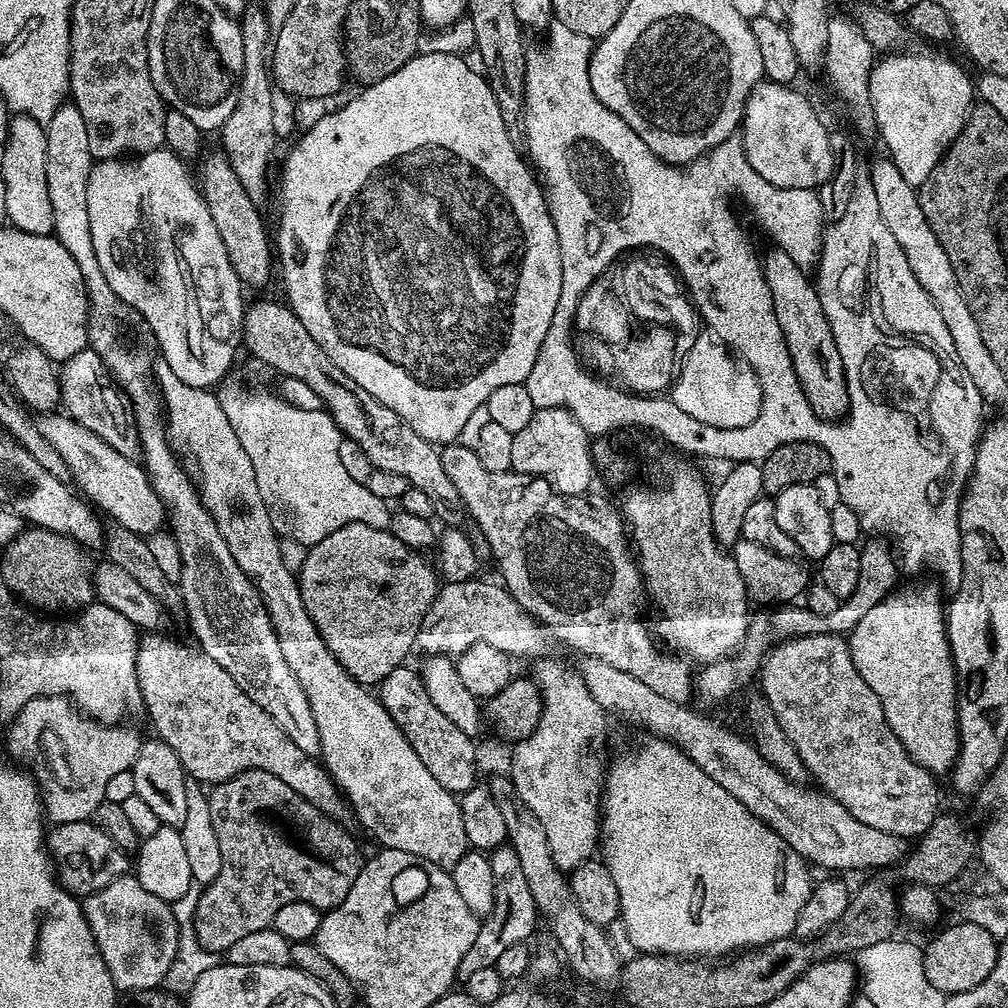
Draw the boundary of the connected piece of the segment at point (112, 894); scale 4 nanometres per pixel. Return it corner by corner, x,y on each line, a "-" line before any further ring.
129,874
83,897
82,907
116,989
127,994
163,985
166,972
174,962
179,938
178,922
169,901
154,898
154,894
145,890
135,875

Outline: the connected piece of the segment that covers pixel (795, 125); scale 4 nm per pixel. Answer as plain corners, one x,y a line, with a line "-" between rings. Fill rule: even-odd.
761,82
752,90
746,106
742,121
742,139
746,158
770,186
779,188
810,188
819,189
821,184
827,182
836,169
836,153
832,150
832,137
830,128
820,121
816,108
795,87
787,84
774,84

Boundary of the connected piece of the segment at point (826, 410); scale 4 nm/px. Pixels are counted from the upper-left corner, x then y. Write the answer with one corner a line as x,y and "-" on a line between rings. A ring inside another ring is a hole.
775,246
769,249
768,253
763,253
762,267
770,290
774,318
778,318
786,350
790,350
794,374
798,374
798,382
814,414
824,420
839,421
848,411
846,374
838,346
834,342
834,334
830,330
830,322
826,322
822,302
816,293
815,283
809,273
807,276
804,273
807,271
794,262
794,258

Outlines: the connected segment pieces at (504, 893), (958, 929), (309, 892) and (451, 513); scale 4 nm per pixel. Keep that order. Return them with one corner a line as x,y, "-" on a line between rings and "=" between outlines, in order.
501,846
491,853
491,864
496,889
493,894
492,912
483,917
478,938
474,938
474,946
466,950
466,958
456,971
461,981
470,978
477,970
495,968
498,958
509,946
525,943
528,935
538,924
538,913
534,894
530,894
530,886
526,886
526,874
522,874
522,865
518,862
518,854
510,846
=
957,922
938,933
928,945
923,945
926,978
938,991
951,994
974,990
994,970
998,958
998,940
987,930
965,922
=
246,770
234,778
211,785
208,801
210,802
210,822
214,822
214,834
218,834
218,850
222,850
222,870
218,870
218,878
214,878
212,884
204,885
204,893
198,900
197,910
194,911
194,928
197,931
198,942
206,951
215,954
227,953
228,948
234,946
238,938
242,938
242,934
254,934
254,930
269,927
274,914
278,914
279,908
286,906
286,902
310,902
315,908
327,910
337,908
346,898
346,894
350,894
350,886
354,886
354,878
358,878
362,863
362,855
360,856
360,848
356,845
355,838
350,833
343,832
332,821
335,819
331,815
319,812
313,804
306,802
306,798
290,790
290,786
282,782
282,778
274,778
274,774
266,774
266,770
=
260,300
257,304
249,303
244,309
244,339
243,347
256,360
261,360
268,368
280,372
281,377
289,376
298,378
298,382
306,382
318,398
322,398
325,409
336,427
347,439
354,441
366,454
378,470
390,470
390,474
402,474
408,479
411,487
423,490
430,497
435,519
441,520
444,526
460,526
466,520
466,509
462,498
455,488
454,482
450,482
450,474
442,467
437,445
432,444
426,438
413,430
390,406
382,406
354,378
346,378
334,362
310,338
310,330
298,322
298,318
292,313
287,303
280,304
272,300

